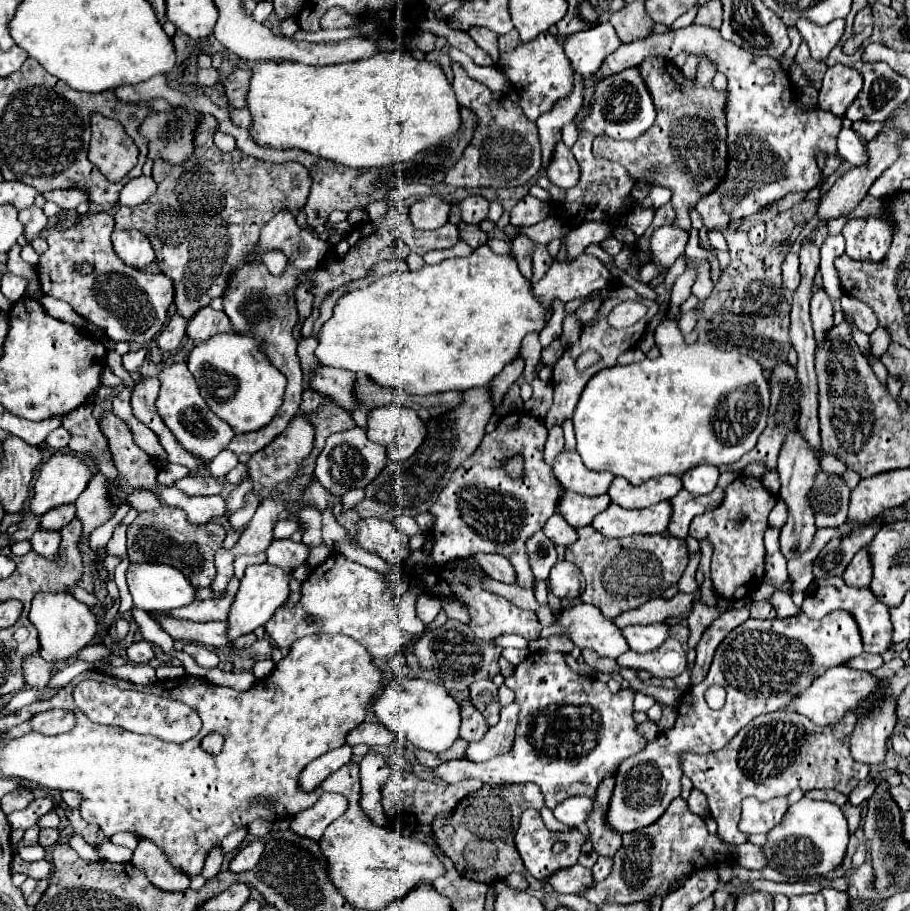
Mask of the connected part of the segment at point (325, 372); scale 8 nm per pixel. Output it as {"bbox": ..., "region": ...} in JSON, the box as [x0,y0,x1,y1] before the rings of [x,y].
{"bbox":[311,367,359,411],"region":[[[317,367],[313,377],[311,377],[311,389],[331,397],[337,401],[347,411],[359,409],[353,397],[353,383],[355,383],[355,373],[345,371],[345,369],[331,369],[331,367]]]}

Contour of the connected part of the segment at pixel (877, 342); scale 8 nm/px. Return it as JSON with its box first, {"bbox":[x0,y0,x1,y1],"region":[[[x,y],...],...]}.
{"bbox":[863,327,891,359],"region":[[[877,327],[877,329],[871,333],[869,343],[871,343],[871,349],[869,349],[869,353],[863,353],[863,355],[867,355],[867,359],[869,359],[869,355],[875,357],[875,359],[881,359],[881,355],[887,351],[891,339],[889,339],[889,333],[887,333],[883,327]]]}

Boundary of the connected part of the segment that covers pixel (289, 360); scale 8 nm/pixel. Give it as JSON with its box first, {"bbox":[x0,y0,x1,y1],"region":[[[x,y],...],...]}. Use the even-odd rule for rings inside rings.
{"bbox":[223,261,305,455],"region":[[[247,261],[239,271],[235,271],[233,279],[229,281],[229,287],[225,289],[223,311],[231,319],[233,329],[237,333],[245,333],[249,337],[259,339],[261,341],[261,349],[265,351],[269,361],[287,377],[285,401],[281,405],[281,409],[277,411],[275,419],[267,427],[263,427],[261,431],[235,435],[231,439],[231,443],[227,445],[227,449],[231,449],[237,455],[241,455],[241,453],[255,453],[255,451],[261,451],[263,447],[267,447],[279,433],[285,431],[289,421],[299,411],[301,393],[303,393],[303,371],[301,371],[299,357],[297,357],[297,341],[293,339],[291,331],[293,331],[293,327],[295,327],[297,319],[299,319],[293,291],[299,285],[299,279],[301,279],[303,273],[305,271],[295,269],[295,267],[291,267],[287,263],[287,267],[285,267],[285,271],[281,275],[271,275],[267,271],[265,263],[261,263],[261,261]]]}

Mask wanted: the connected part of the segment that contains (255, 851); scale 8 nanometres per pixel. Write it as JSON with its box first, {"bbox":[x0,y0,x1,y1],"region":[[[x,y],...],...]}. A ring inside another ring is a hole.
{"bbox":[229,839,263,873],"region":[[[247,839],[243,843],[243,847],[233,855],[231,863],[229,863],[229,869],[233,873],[241,873],[241,871],[249,871],[257,865],[261,853],[263,853],[263,841],[261,839]]]}

